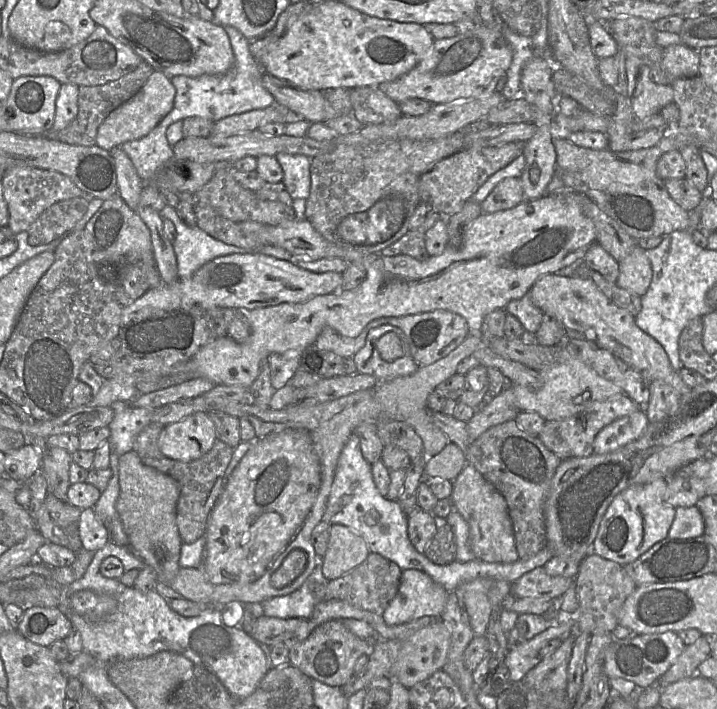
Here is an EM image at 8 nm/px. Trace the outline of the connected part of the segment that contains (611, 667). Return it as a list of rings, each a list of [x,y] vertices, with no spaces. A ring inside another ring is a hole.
[[[677,632],[636,635],[631,639],[614,640],[605,652],[603,668],[609,678],[623,678],[639,688],[648,688],[671,667],[686,645]]]

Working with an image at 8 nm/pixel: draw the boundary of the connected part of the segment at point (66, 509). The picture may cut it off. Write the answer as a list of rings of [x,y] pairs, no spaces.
[[[48,493],[36,515],[35,528],[47,542],[66,547],[77,554],[83,549],[79,536],[81,511]]]

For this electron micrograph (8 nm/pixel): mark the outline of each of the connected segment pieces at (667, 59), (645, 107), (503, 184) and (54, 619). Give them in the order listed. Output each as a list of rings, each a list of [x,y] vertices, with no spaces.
[[[674,44],[663,49],[663,66],[673,81],[679,77],[699,75],[699,52],[684,44]]]
[[[648,76],[647,82],[636,78],[636,90],[630,99],[635,119],[643,120],[658,114],[667,104],[674,101],[672,85],[655,83]]]
[[[520,177],[502,180],[481,203],[484,213],[494,213],[514,208],[525,200]]]
[[[30,607],[24,610],[17,624],[17,631],[27,640],[49,647],[57,640],[64,640],[73,629],[72,622],[63,607]]]

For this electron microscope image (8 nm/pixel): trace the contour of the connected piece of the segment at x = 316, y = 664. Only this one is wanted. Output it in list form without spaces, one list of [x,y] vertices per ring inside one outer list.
[[[329,620],[317,626],[303,641],[289,650],[289,663],[311,679],[324,684],[342,687],[354,674],[357,659],[363,655],[370,655],[371,641],[361,639],[350,632],[342,620]]]

